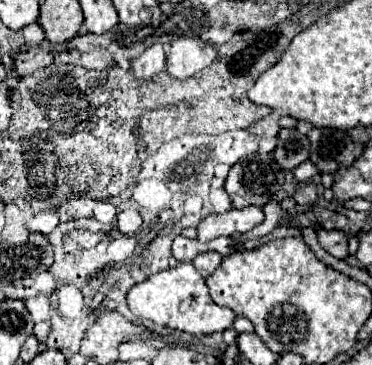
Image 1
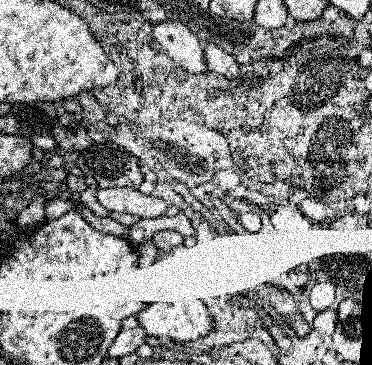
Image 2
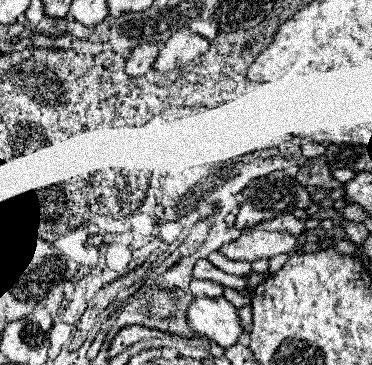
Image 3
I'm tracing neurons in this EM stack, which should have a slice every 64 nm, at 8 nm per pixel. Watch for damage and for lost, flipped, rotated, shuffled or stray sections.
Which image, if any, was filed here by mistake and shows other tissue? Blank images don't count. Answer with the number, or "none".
none

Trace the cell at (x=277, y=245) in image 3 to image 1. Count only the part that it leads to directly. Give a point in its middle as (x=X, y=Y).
(x=236, y=221)

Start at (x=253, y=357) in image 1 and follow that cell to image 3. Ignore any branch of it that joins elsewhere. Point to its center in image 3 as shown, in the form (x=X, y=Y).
(x=243, y=361)

